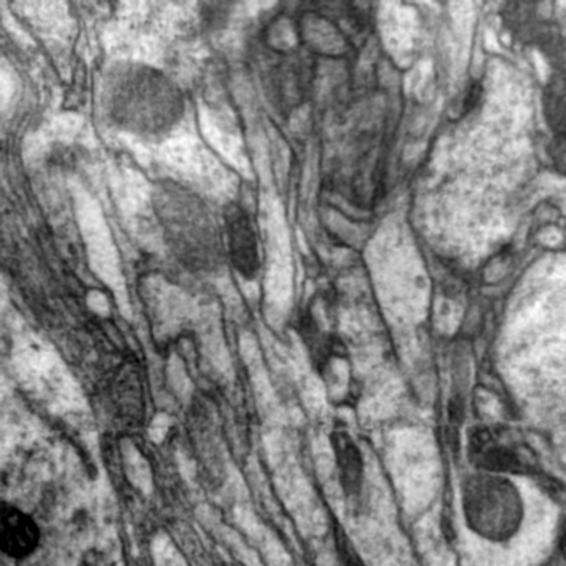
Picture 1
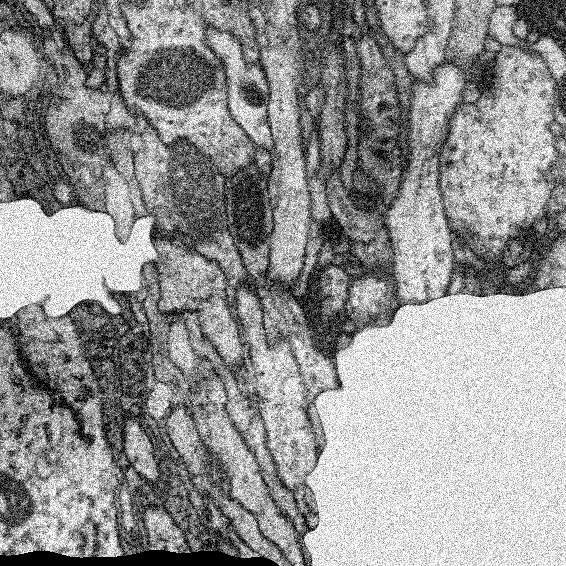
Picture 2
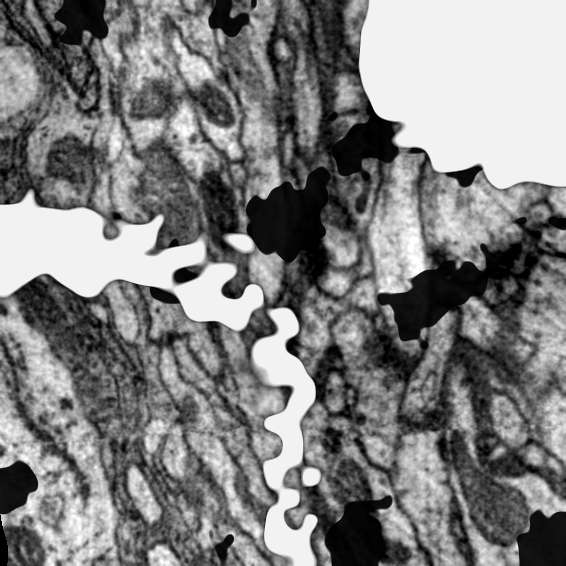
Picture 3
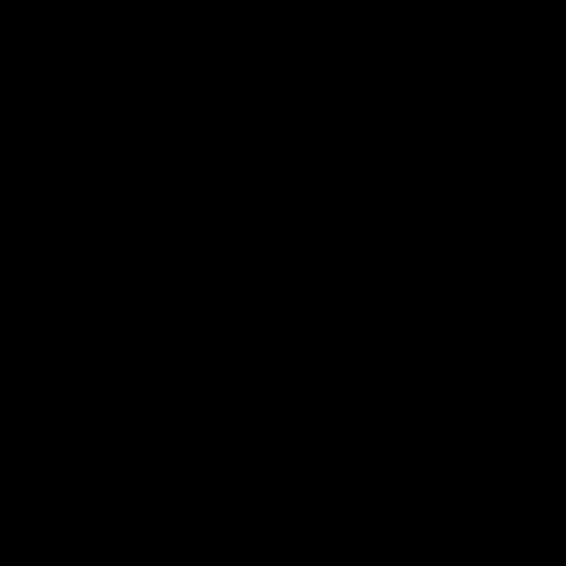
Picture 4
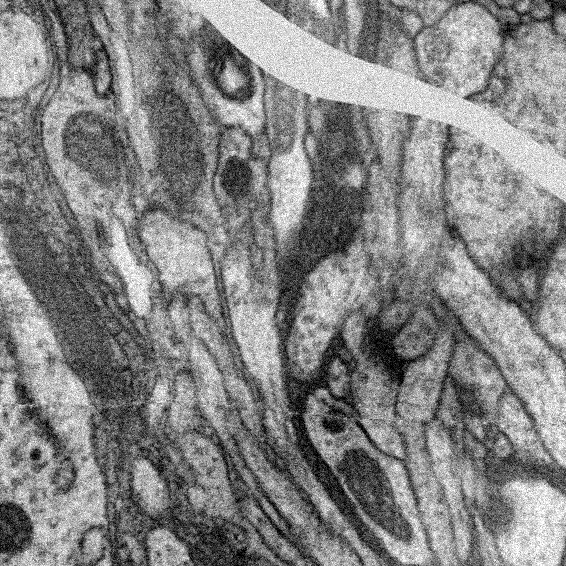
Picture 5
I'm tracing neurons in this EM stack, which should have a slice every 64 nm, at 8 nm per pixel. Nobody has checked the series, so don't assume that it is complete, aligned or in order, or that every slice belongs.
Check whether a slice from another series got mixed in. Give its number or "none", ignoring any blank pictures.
none

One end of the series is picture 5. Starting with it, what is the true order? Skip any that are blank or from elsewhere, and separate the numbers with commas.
5, 3, 2, 1

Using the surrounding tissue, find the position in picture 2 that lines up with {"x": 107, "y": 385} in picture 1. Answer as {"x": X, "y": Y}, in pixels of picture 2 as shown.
{"x": 110, "y": 353}

